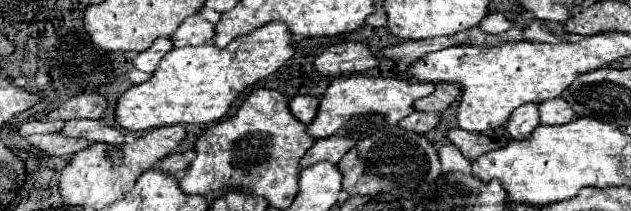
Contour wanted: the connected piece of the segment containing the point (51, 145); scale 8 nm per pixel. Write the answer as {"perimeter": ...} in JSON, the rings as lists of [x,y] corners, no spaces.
{"perimeter":[[[59,133],[53,135],[31,135],[27,141],[37,147],[39,151],[47,155],[57,155],[57,157],[71,157],[73,153],[85,149],[89,143],[85,139],[71,139],[71,137],[59,137]]]}

